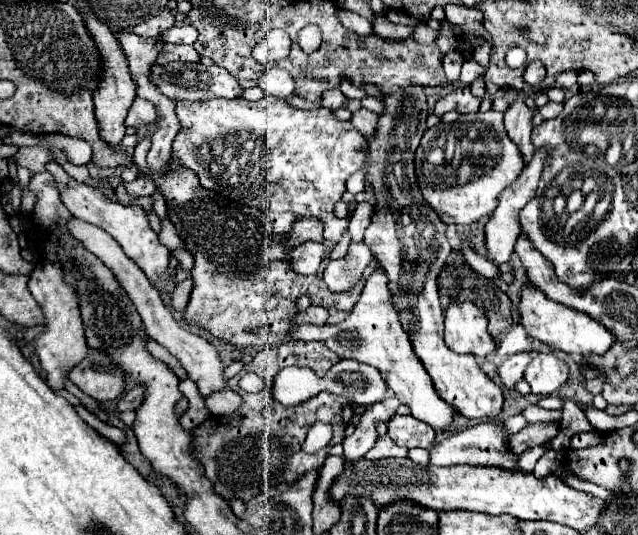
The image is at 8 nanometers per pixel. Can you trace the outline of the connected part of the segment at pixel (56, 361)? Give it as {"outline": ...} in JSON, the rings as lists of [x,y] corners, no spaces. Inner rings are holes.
{"outline":[[[40,264],[36,266],[36,270],[30,274],[30,282],[28,288],[32,292],[32,296],[36,298],[36,302],[40,304],[42,312],[44,312],[44,330],[34,338],[34,350],[40,358],[40,366],[46,372],[46,382],[52,390],[60,390],[66,384],[66,378],[70,374],[72,368],[76,368],[76,364],[80,360],[86,358],[88,346],[86,346],[86,338],[84,338],[84,328],[82,328],[82,318],[80,318],[80,310],[78,310],[78,300],[72,288],[68,288],[68,284],[64,284],[64,272],[58,264]]]}

